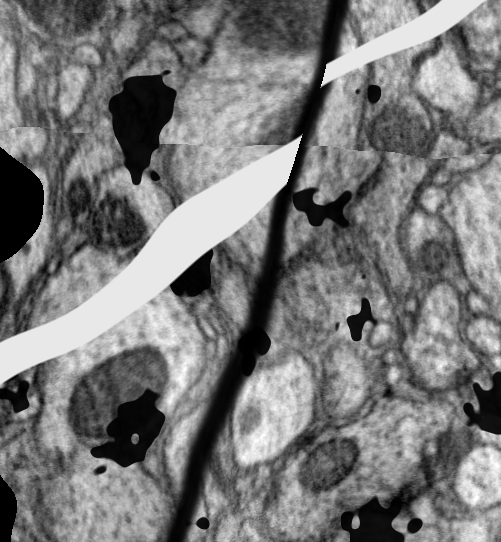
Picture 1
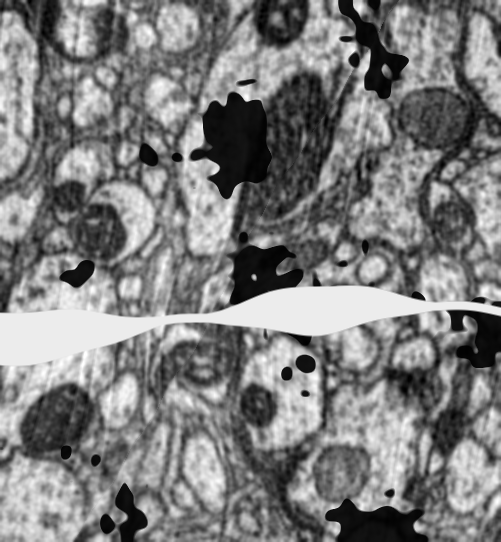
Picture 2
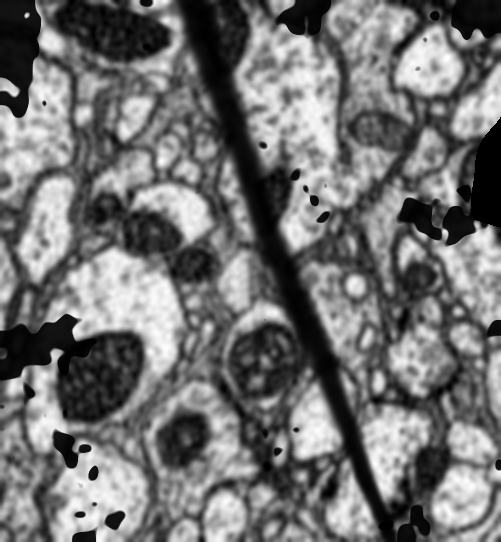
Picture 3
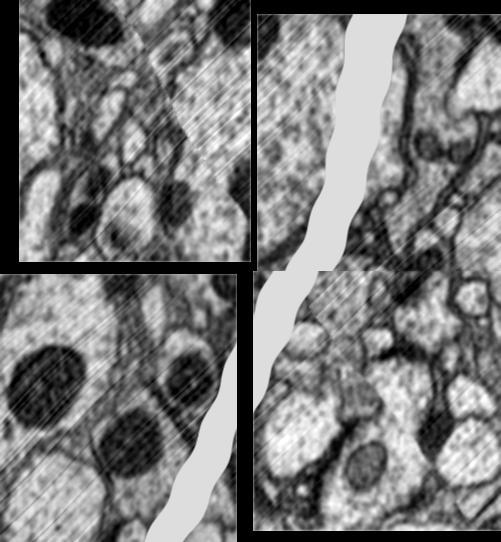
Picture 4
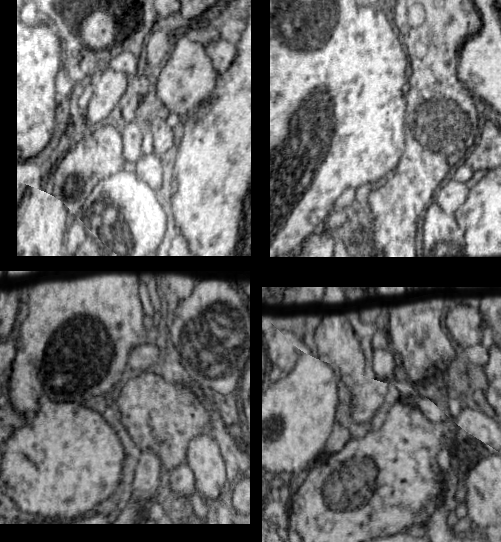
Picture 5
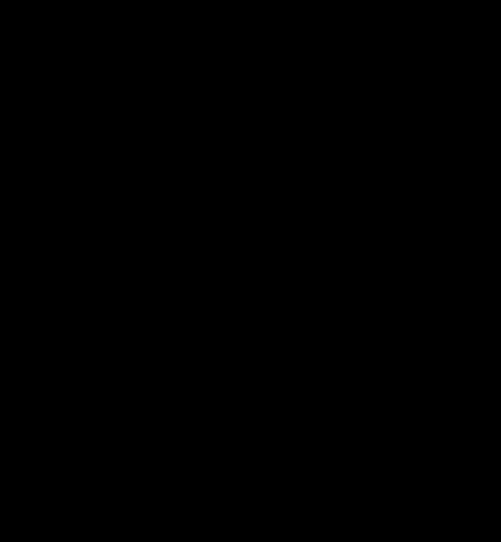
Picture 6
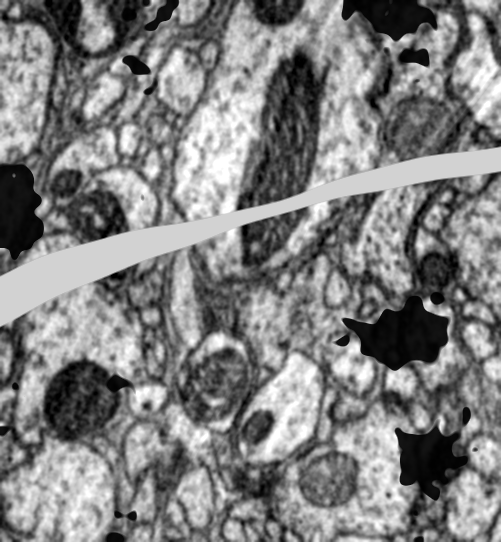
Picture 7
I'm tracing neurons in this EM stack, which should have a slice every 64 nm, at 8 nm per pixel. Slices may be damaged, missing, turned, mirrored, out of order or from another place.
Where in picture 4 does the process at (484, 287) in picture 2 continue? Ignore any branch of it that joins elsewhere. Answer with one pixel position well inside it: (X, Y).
(471, 296)

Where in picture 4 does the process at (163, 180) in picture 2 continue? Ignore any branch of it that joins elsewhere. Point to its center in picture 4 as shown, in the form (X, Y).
(145, 165)

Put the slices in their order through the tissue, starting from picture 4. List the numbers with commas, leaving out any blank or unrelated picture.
4, 3, 1, 5, 7, 2

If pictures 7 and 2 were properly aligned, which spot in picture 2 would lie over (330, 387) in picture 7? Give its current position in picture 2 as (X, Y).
(330, 377)

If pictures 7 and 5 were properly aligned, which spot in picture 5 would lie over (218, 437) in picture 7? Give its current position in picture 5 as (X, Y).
(222, 399)

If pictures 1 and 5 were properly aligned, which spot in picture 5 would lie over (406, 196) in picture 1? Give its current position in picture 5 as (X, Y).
(424, 191)

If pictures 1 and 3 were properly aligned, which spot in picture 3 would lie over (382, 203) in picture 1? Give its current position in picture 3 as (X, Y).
(381, 219)

